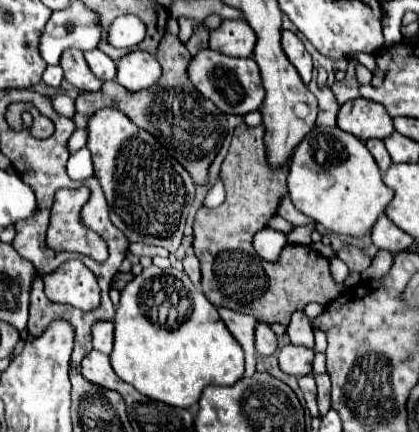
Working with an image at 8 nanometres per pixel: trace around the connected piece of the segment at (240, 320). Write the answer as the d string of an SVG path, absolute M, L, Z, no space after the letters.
M216 308L232 336L240 342L244 354L246 354L246 372L244 378L252 376L256 372L256 350L254 350L254 330L256 330L256 320L248 314L238 314L228 308Z

